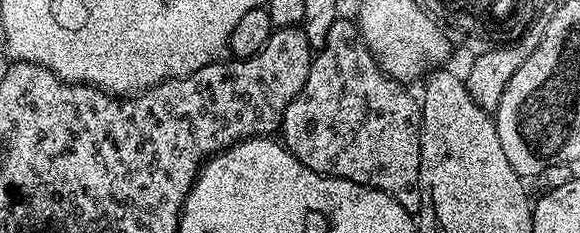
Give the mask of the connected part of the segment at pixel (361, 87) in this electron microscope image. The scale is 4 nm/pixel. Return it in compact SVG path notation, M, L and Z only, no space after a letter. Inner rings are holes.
M340 16L329 28L325 44L318 47L311 59L309 76L305 88L285 108L281 141L305 168L326 178L344 178L353 184L368 186L385 192L401 204L412 216L418 215L423 203L423 188L419 184L419 165L421 164L421 106L410 94L404 83L390 78L379 67L379 62L369 52L369 48L359 37L359 28L347 16Z

